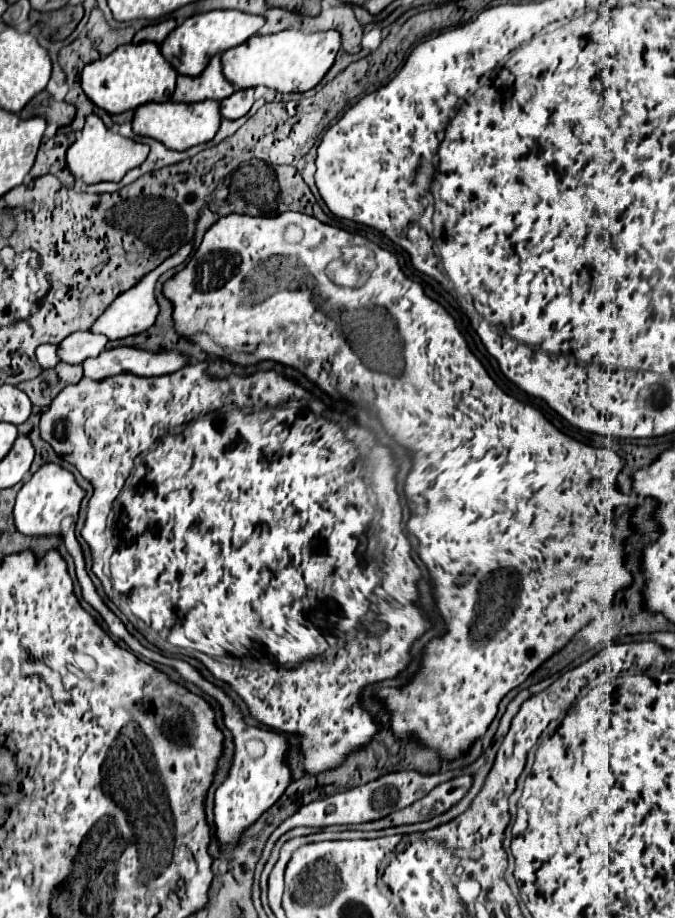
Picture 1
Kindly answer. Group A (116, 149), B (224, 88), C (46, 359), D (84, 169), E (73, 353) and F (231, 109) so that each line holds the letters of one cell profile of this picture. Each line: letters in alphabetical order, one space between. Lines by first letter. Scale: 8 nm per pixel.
A D
B
C
E
F

